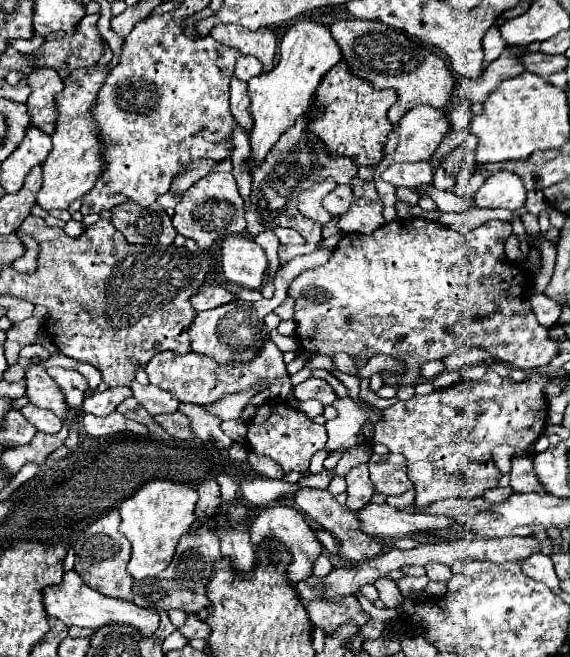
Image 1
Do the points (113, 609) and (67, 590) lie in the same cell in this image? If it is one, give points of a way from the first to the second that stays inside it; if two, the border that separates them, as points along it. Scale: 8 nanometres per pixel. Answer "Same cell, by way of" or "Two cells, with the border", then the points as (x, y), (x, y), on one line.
Same cell, by way of (88, 608)

